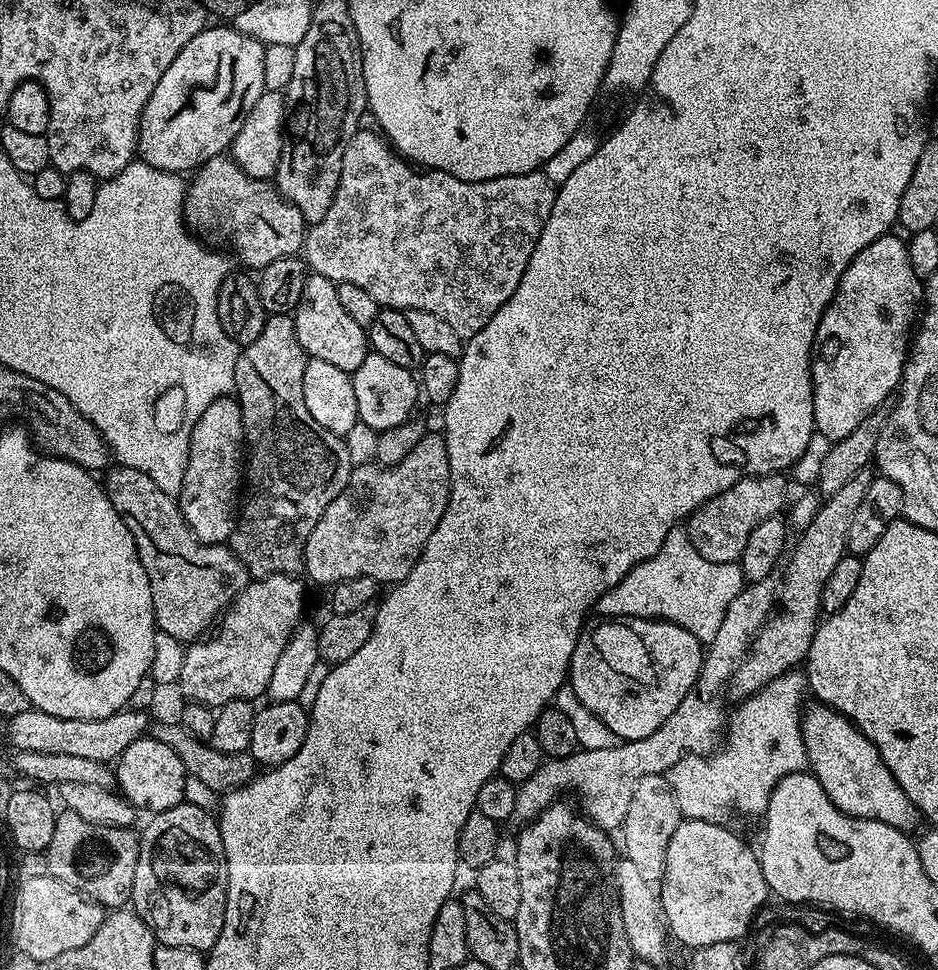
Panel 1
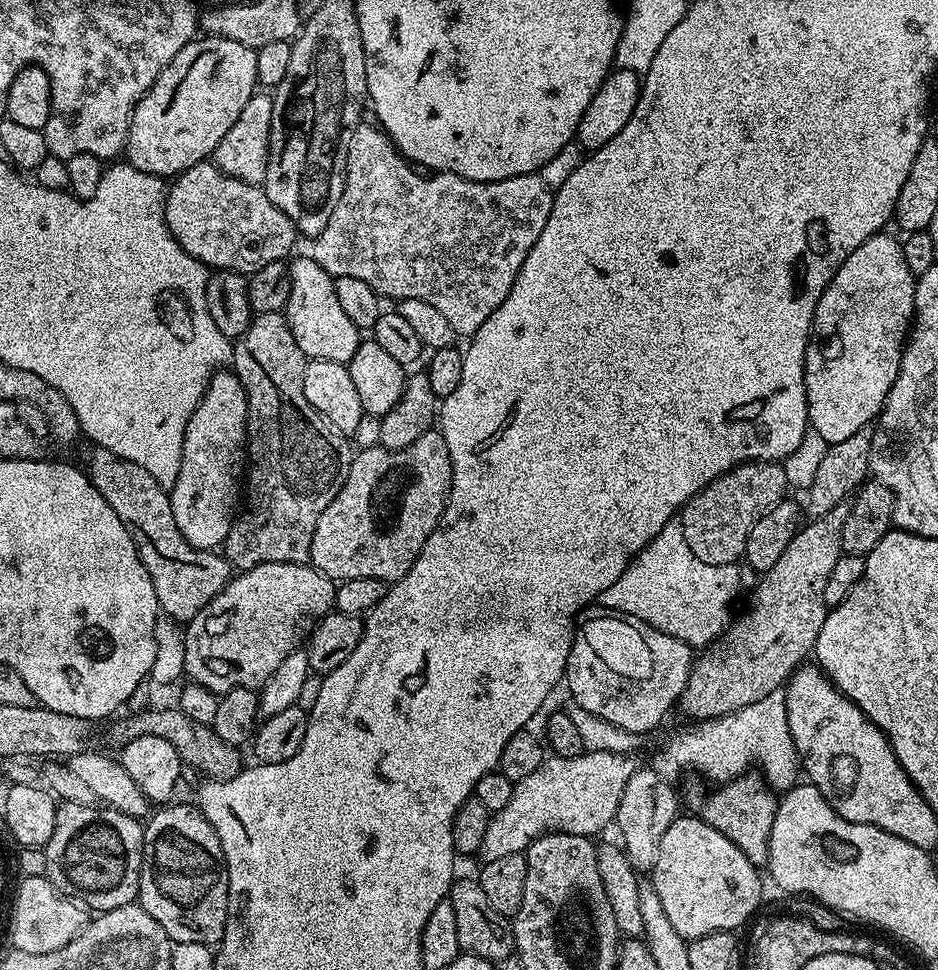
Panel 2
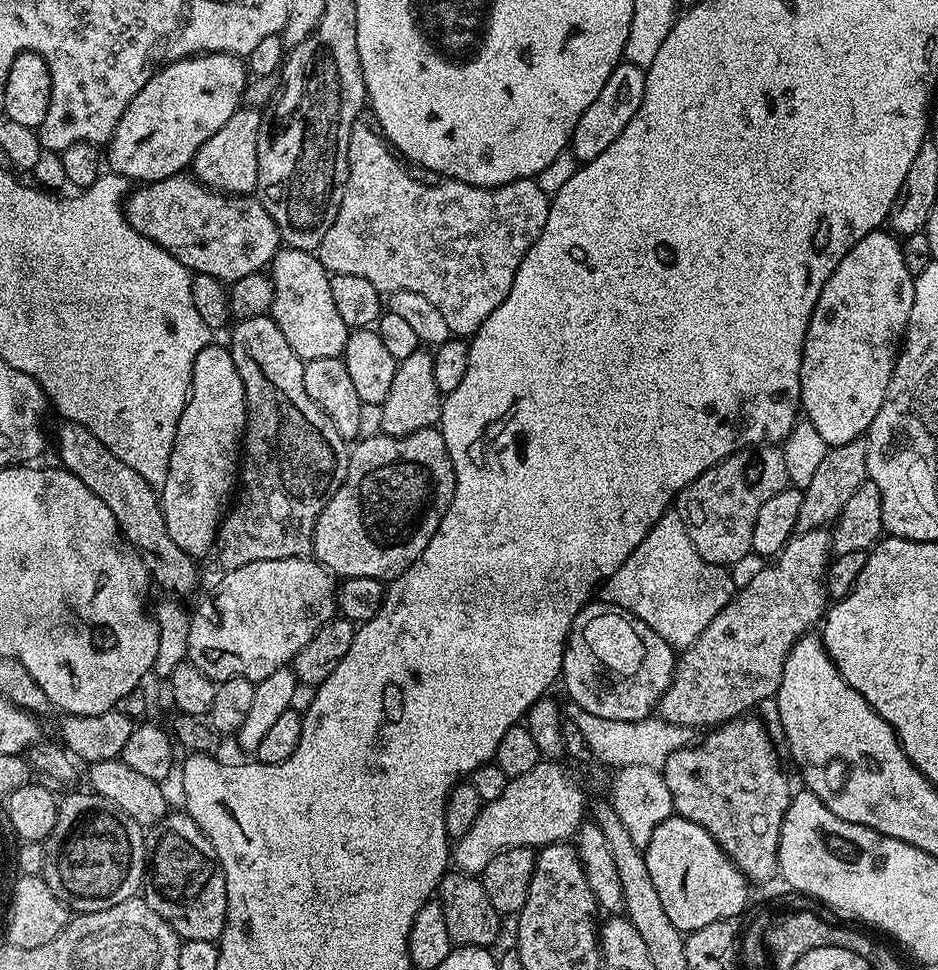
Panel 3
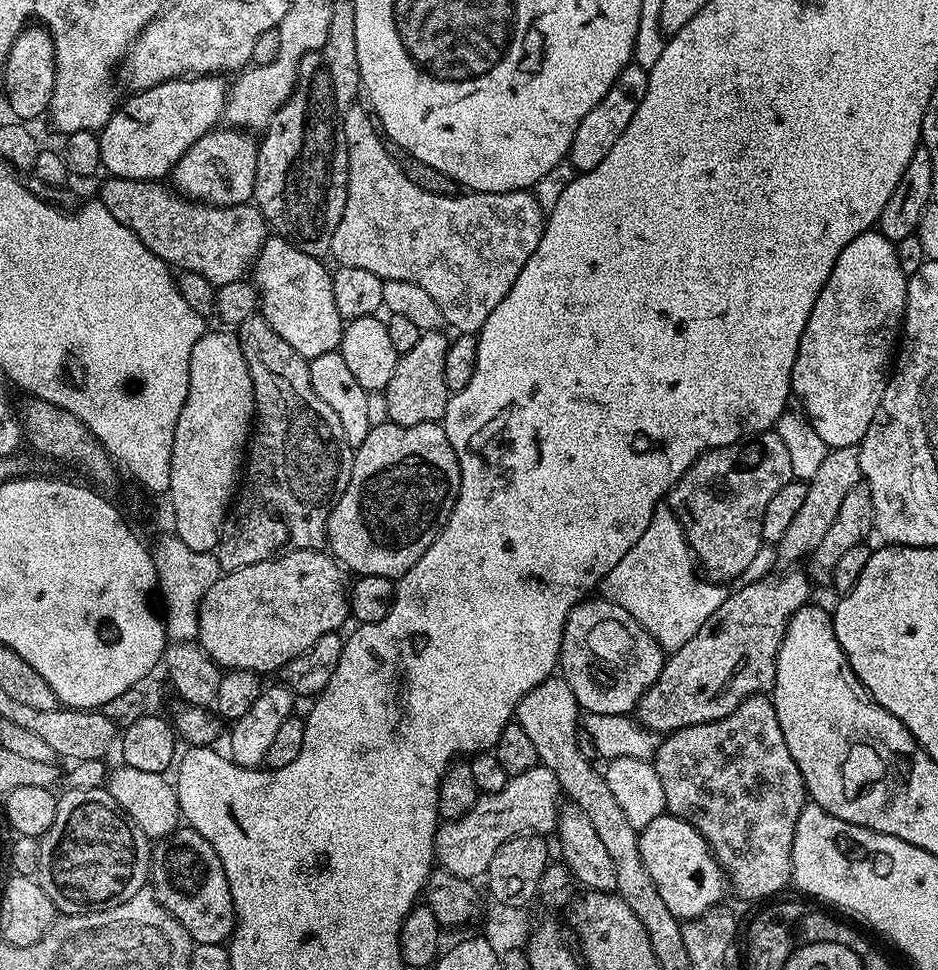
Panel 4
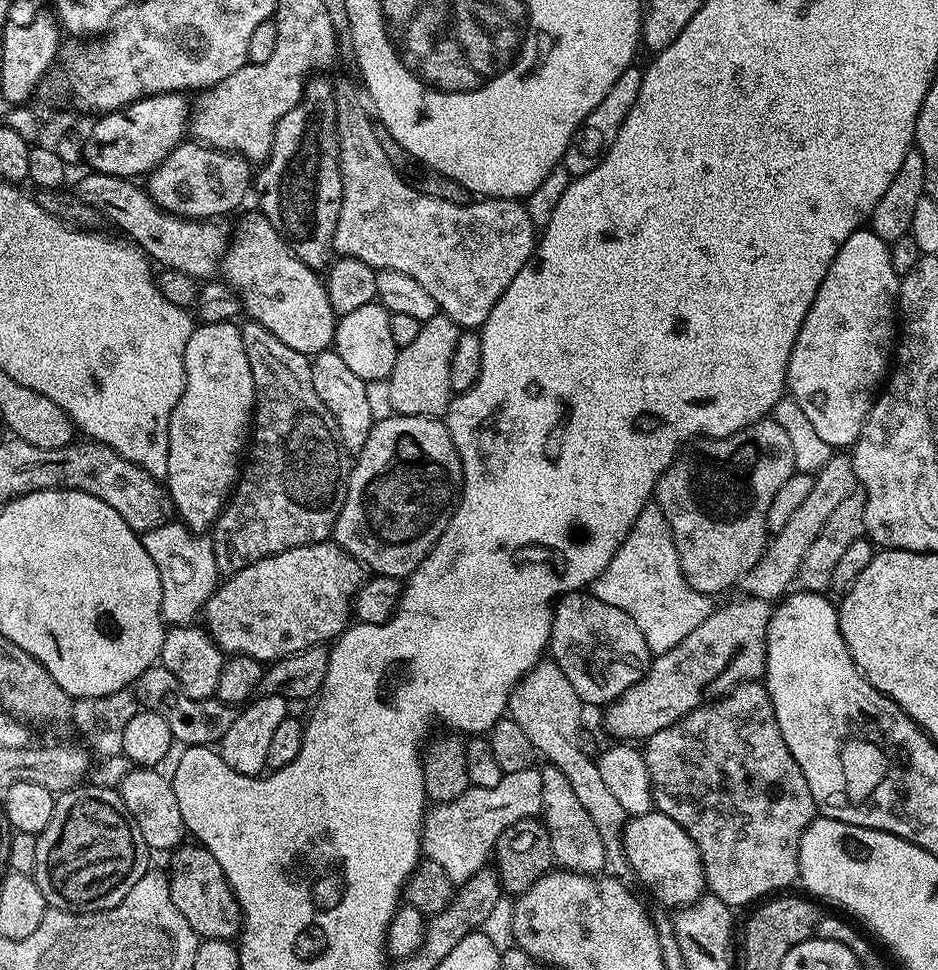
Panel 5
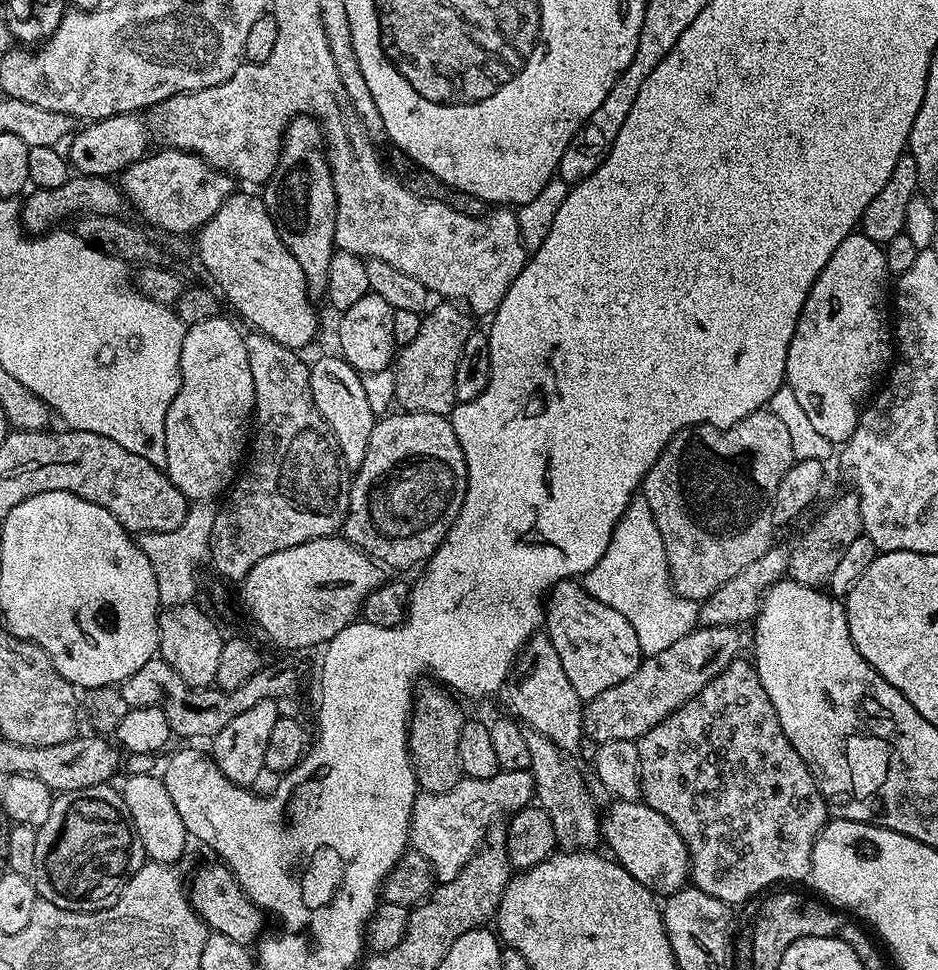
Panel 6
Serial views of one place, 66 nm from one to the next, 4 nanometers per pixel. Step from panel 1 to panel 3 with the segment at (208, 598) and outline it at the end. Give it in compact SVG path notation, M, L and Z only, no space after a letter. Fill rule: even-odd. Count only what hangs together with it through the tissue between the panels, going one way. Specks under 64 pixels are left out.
M71 422L61 423L61 428L54 432L54 448L60 455L59 463L70 474L74 474L106 506L110 506L110 514L120 523L120 530L124 539L133 548L143 553L142 559L150 573L151 579L156 580L168 592L190 592L196 584L196 564L193 557L186 555L178 546L174 546L174 538L170 538L170 530L166 530L166 518L160 505L157 489L142 474L130 470L122 458L110 454L90 430L81 424ZM148 552L148 553L147 553Z

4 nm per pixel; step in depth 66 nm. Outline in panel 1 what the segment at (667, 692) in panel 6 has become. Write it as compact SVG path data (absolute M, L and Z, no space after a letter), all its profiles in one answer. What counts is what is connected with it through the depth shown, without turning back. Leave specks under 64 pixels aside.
M864 467L837 493L827 497L817 507L812 521L803 525L801 532L804 533L800 536L800 545L796 549L795 547L791 549L786 567L783 569L783 572L785 571L784 584L782 580L784 612L777 611L769 616L764 627L755 633L750 645L750 654L745 656L742 663L737 664L736 673L732 675L730 692L732 688L734 695L747 698L763 693L765 688L775 685L784 672L795 669L807 661L810 642L814 638L818 621L822 616L820 606L822 586L826 586L826 578L830 578L834 566L838 566L838 562L848 552L850 521L854 519L854 513L858 511L862 498L866 498L866 490L870 490L870 482L873 479L873 469Z

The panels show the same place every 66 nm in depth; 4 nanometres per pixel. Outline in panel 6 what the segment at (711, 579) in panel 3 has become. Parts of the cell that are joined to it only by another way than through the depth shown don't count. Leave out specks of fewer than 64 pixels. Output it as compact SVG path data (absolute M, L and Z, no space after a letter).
M643 494L632 497L632 501L626 506L618 526L614 526L614 534L610 546L606 546L606 554L582 577L582 583L586 591L598 602L606 602L610 610L618 610L630 626L634 626L634 634L638 634L638 646L644 656L653 656L660 651L674 646L678 638L691 634L698 624L698 604L690 598L682 598L672 589L672 579L668 573L666 562L666 546L662 546L662 534L658 532L658 526L654 522L654 514L650 514L650 506Z

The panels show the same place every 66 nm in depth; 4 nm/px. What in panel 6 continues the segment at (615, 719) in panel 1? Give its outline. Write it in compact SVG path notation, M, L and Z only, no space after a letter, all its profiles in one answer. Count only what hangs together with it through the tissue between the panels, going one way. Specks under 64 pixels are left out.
M560 580L546 597L546 611L544 614L546 635L558 650L558 658L562 658L562 670L566 670L566 678L570 678L570 686L578 690L581 701L592 700L602 690L610 690L610 686L618 686L618 682L626 682L634 670L640 668L642 653L638 646L638 634L634 634L634 626L618 614L618 610L610 610L606 602L598 602L589 594L583 583L576 580Z

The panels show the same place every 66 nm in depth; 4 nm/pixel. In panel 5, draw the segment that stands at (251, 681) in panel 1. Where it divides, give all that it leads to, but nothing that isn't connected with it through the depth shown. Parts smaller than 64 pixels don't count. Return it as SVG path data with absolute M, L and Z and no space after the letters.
M335 542L303 544L301 548L267 556L231 573L225 579L228 581L225 584L223 581L205 602L202 624L220 651L228 656L249 656L261 662L281 660L315 644L335 641L349 627L356 592L365 579L365 569Z

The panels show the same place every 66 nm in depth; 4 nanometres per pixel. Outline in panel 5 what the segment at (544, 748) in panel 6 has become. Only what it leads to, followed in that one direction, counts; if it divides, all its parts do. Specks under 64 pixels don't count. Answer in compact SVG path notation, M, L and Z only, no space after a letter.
M551 766L540 768L542 774L542 819L550 834L552 859L567 872L581 872L584 876L594 876L605 871L606 850L602 850L602 837L594 827L590 814L574 794L566 774Z

